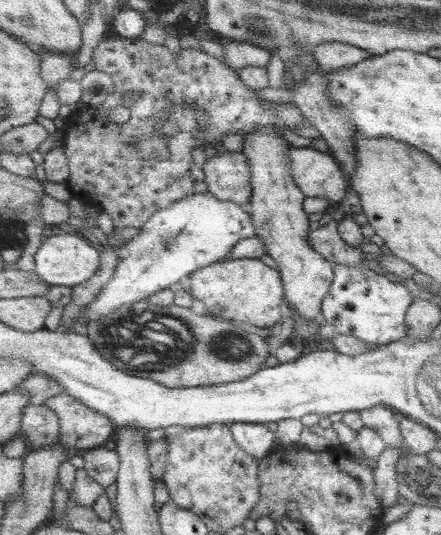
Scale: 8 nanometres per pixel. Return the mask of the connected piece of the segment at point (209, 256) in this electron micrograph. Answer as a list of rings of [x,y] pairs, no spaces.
[[[209,189],[204,193],[196,193],[191,198],[181,199],[180,202],[176,202],[172,207],[154,214],[143,229],[137,233],[136,239],[118,249],[119,267],[116,277],[105,286],[102,293],[100,293],[100,297],[86,309],[86,313],[80,317],[77,324],[88,326],[96,317],[108,316],[120,310],[122,305],[136,305],[157,295],[159,291],[164,291],[171,287],[182,287],[202,267],[208,267],[214,265],[214,263],[229,259],[229,256],[234,252],[234,248],[238,246],[238,243],[242,242],[242,239],[257,236],[258,226],[255,224],[253,215],[239,203],[222,201]]]

